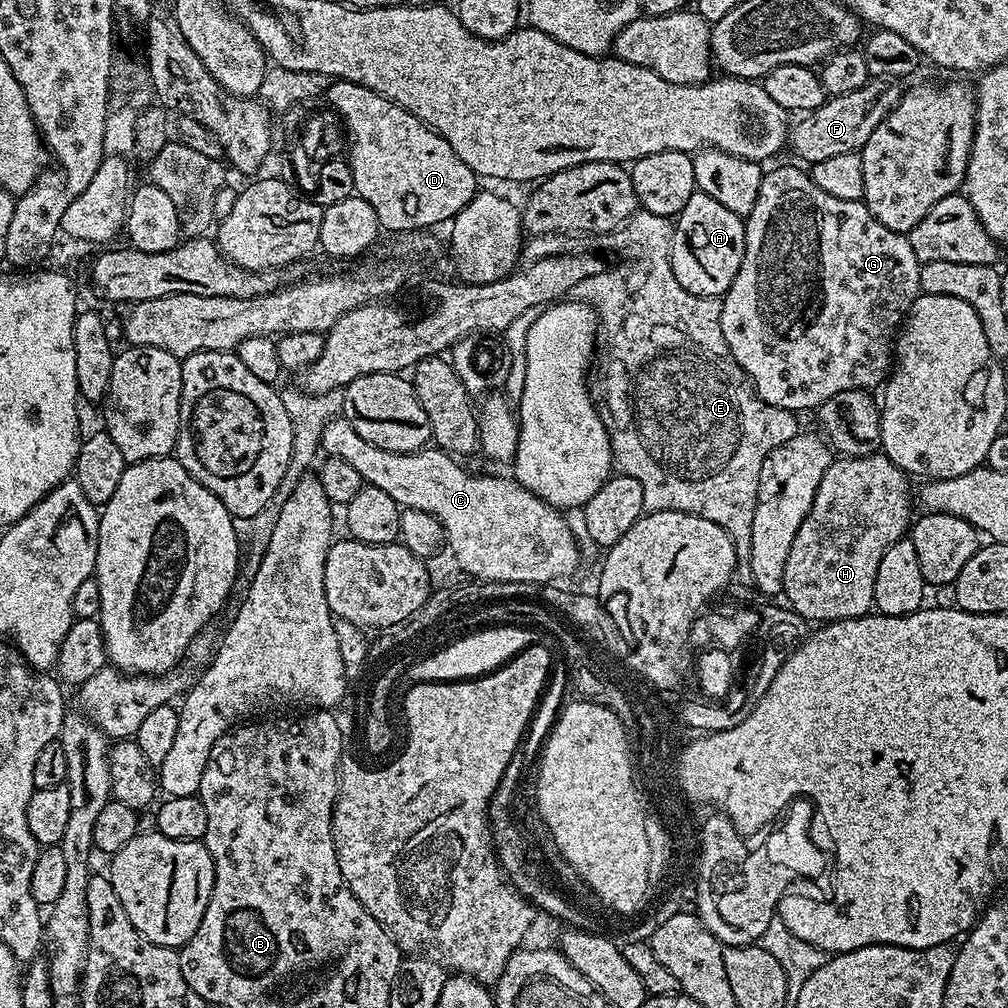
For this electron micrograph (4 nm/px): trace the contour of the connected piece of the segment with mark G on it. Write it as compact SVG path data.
M803 167L800 168L776 168L773 172L770 170L764 172L762 182L758 186L758 198L754 202L754 210L750 210L744 226L742 266L734 282L724 293L720 306L722 338L726 338L728 352L734 358L736 365L751 380L762 402L797 414L803 414L807 408L809 410L819 408L830 398L834 398L834 394L847 388L879 389L885 383L890 372L890 365L894 360L894 341L898 335L898 329L904 323L904 316L910 310L910 306L922 292L921 263L914 254L914 246L910 246L907 235L882 226L882 222L878 222L878 218L870 214L863 200L834 198L834 194L826 194L826 190L821 190L812 181L811 175Z

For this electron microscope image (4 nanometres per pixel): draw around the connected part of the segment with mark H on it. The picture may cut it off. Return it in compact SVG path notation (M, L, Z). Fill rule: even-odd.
M883 454L833 459L826 474L822 474L822 482L818 482L818 494L814 494L810 514L806 514L802 526L798 526L794 546L790 546L790 554L786 557L782 596L788 599L785 600L787 607L809 622L856 620L873 611L878 562L882 562L882 554L886 554L894 542L905 539L914 520L914 488L908 483L908 473L894 466L894 462Z

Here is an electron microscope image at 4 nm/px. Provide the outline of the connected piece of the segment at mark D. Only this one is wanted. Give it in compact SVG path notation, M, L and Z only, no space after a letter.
M339 78L329 83L326 98L336 107L335 115L346 129L346 140L348 138L352 143L346 159L354 174L355 195L374 206L374 214L378 214L378 222L385 233L407 234L432 230L435 224L447 225L476 197L476 172L470 170L470 166L466 166L466 162L462 162L458 154L454 154L454 146L450 146L446 138L442 138L430 125L423 124L417 116L410 114L410 110L398 106L390 98L366 86Z

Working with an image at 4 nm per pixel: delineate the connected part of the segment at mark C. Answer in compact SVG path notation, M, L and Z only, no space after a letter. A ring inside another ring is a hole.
M337 418L329 422L326 430L322 430L322 438L320 446L325 457L333 456L334 458L342 458L342 462L347 462L349 466L354 466L354 470L358 470L358 474L363 478L365 485L369 488L377 488L386 494L390 494L390 498L394 498L394 502L401 508L413 508L414 510L426 510L426 514L430 514L434 518L438 518L438 522L444 528L444 538L447 547L452 547L452 552L456 555L456 560L460 563L460 568L464 572L469 572L472 576L477 576L480 580L497 580L500 584L548 584L551 580L560 580L563 576L568 576L580 564L580 548L576 545L576 540L572 537L572 528L564 521L565 513L561 509L554 508L547 504L542 498L538 498L530 490L526 490L515 480L504 476L475 476L472 472L467 472L463 468L459 459L453 458L449 453L443 452L441 448L435 446L425 446L418 452L391 452L390 450L382 450L382 446L374 446L374 442L366 442L366 438L362 438L362 434L358 434L358 430L354 430L354 426L350 426L350 422L343 418Z

